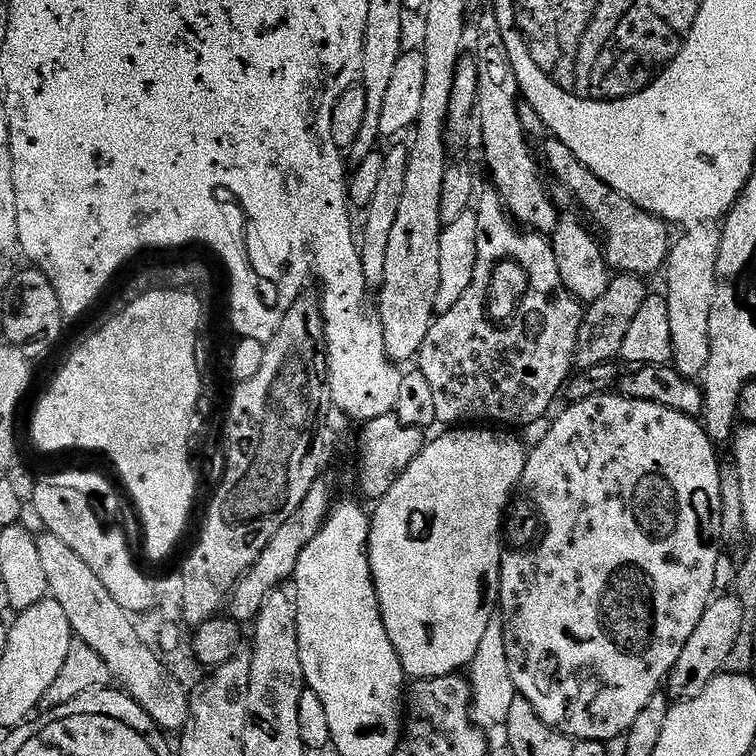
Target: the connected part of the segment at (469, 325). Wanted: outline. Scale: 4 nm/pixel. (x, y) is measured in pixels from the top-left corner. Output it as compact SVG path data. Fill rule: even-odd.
M485 186L479 189L474 211L478 222L478 262L474 266L474 278L470 278L470 286L466 286L462 298L458 298L450 310L439 313L433 319L430 334L426 334L426 342L422 342L420 347L418 371L426 374L430 381L437 425L464 426L469 422L491 422L496 426L536 424L551 410L556 395L559 397L563 393L564 385L573 375L579 328L583 324L585 309L563 285L551 239L545 233L517 224L500 201L495 188ZM511 260L524 268L528 275L528 289L515 316L501 326L488 315L488 287L496 265Z

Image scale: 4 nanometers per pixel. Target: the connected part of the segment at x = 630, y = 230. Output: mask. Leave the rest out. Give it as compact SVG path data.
M555 138L543 141L546 168L556 175L561 188L567 188L571 192L573 201L584 207L584 212L600 227L602 237L603 254L607 260L609 269L616 274L627 274L648 278L651 272L656 272L665 267L670 251L670 239L668 240L669 225L660 217L642 210L634 202L630 202L622 194L618 194L594 170L590 170L578 158L574 158L574 150L566 146L566 142Z

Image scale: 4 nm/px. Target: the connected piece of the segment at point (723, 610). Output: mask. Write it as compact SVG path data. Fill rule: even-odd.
M734 594L728 596L717 595L706 606L706 614L702 614L702 622L698 622L694 634L690 634L690 642L682 649L678 662L674 662L672 673L666 681L666 691L673 701L698 698L706 686L715 676L725 671L730 650L734 650L734 642L738 642L740 621L744 618L744 611L740 609L740 599Z

